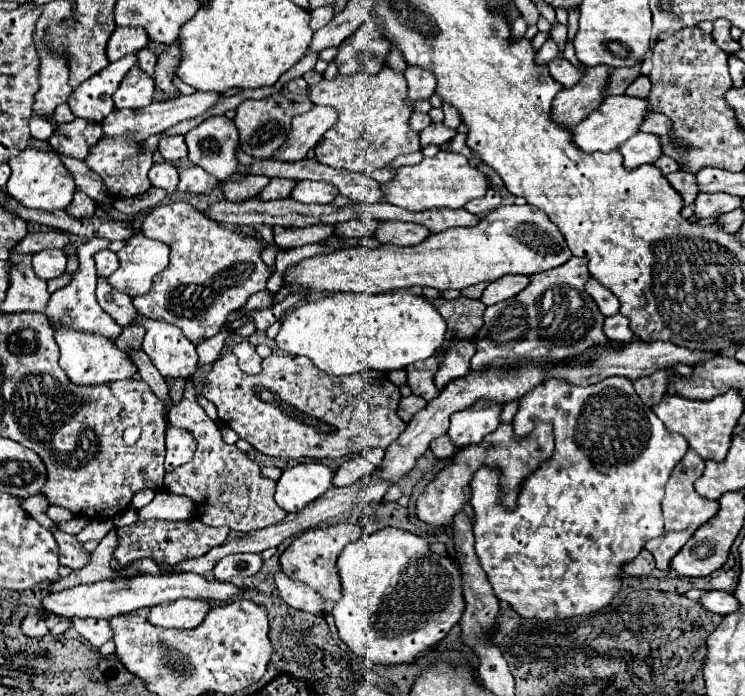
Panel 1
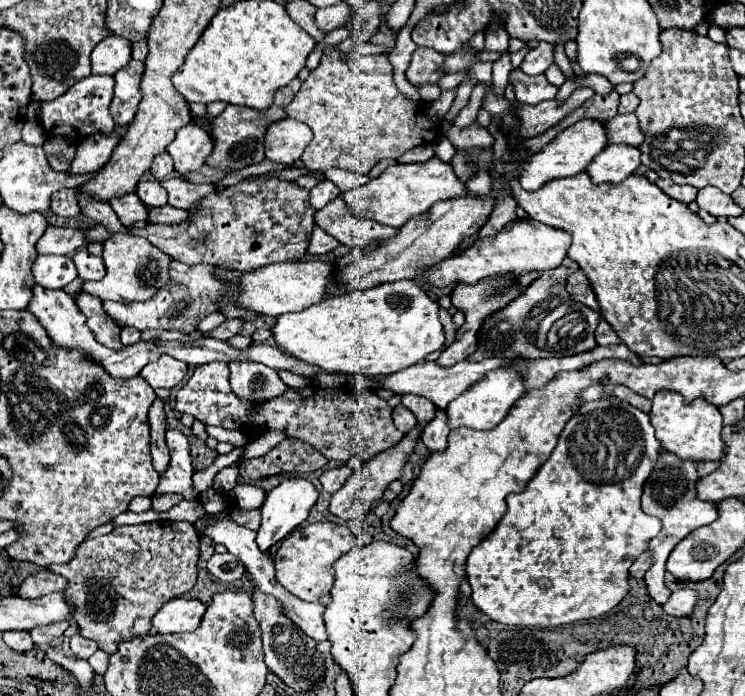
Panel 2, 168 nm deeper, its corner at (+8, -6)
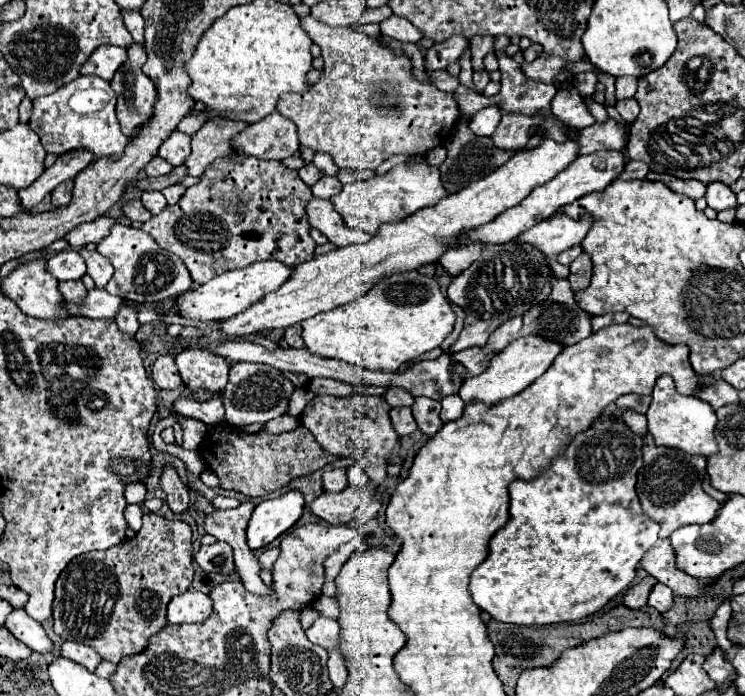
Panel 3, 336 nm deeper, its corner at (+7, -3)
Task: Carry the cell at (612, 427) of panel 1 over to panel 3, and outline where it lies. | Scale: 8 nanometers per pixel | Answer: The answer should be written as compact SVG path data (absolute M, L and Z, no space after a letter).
M600 414L588 430L576 434L570 444L566 446L562 458L556 458L556 462L538 478L534 480L516 480L510 486L510 518L508 522L492 536L490 540L490 548L488 548L488 556L486 560L472 572L470 576L470 594L474 604L488 612L494 620L498 622L510 622L510 624L518 624L518 626L544 626L544 624L556 624L556 622L576 622L582 620L594 612L598 612L602 606L606 606L612 598L616 598L618 594L626 592L628 586L632 586L634 576L636 576L636 566L642 558L642 554L646 550L650 550L656 540L658 540L658 528L654 520L650 520L646 514L642 514L642 506L638 502L638 494L636 494L636 474L644 464L642 458L642 446L644 446L644 436L632 432L626 422L620 418L612 418L608 414Z

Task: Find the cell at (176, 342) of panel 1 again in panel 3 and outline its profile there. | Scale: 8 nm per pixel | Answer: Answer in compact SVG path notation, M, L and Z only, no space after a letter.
M162 354L156 358L156 362L152 364L152 380L162 390L174 390L182 386L182 376L170 354Z

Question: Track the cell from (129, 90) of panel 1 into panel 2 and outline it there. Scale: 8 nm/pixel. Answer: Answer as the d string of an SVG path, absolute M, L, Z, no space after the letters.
M131 59L123 69L119 69L119 73L113 75L115 97L111 101L111 115L119 127L127 127L137 113L137 105L141 101L139 93L141 73L143 73L143 63Z

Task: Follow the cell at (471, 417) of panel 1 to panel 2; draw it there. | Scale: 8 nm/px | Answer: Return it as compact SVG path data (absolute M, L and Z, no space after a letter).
M493 369L491 373L487 373L487 377L483 377L483 381L477 381L471 389L467 389L467 393L463 393L455 401L451 401L451 405L447 407L449 427L451 429L457 429L457 427L493 429L495 425L499 425L499 421L503 421L503 417L509 413L513 403L523 393L525 393L523 377L519 377L519 373L515 373L515 369Z

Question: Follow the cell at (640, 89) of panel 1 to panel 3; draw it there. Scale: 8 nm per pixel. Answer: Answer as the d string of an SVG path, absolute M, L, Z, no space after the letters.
M624 98L624 100L616 100L616 110L618 114L626 120L626 122L634 122L640 108L638 108L638 102L634 98Z

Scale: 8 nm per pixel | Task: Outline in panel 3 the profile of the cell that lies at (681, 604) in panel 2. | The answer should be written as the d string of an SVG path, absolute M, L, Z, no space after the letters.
M656 584L650 598L648 598L648 604L652 608L656 608L658 612L668 612L674 604L674 594L672 594L672 590L668 590L668 586Z

